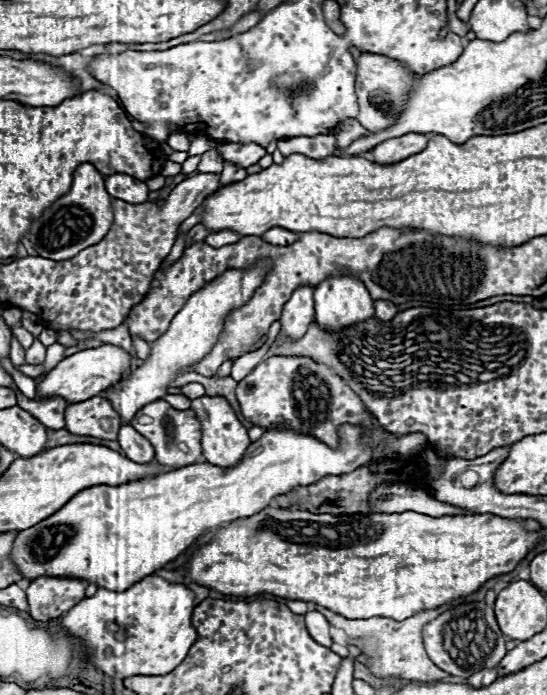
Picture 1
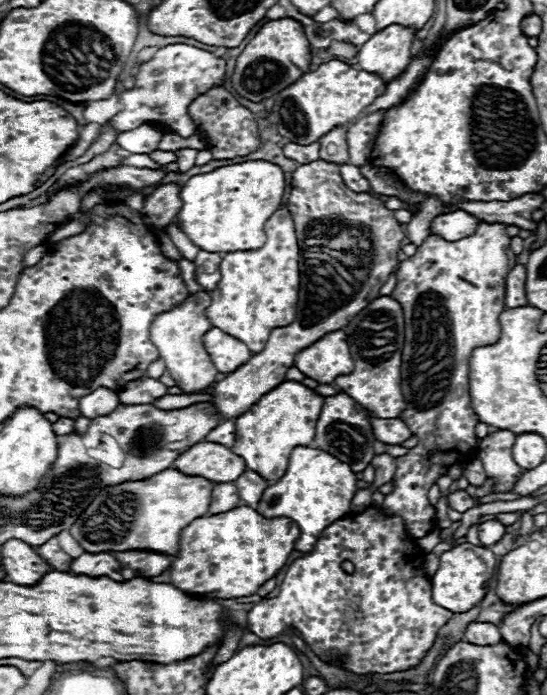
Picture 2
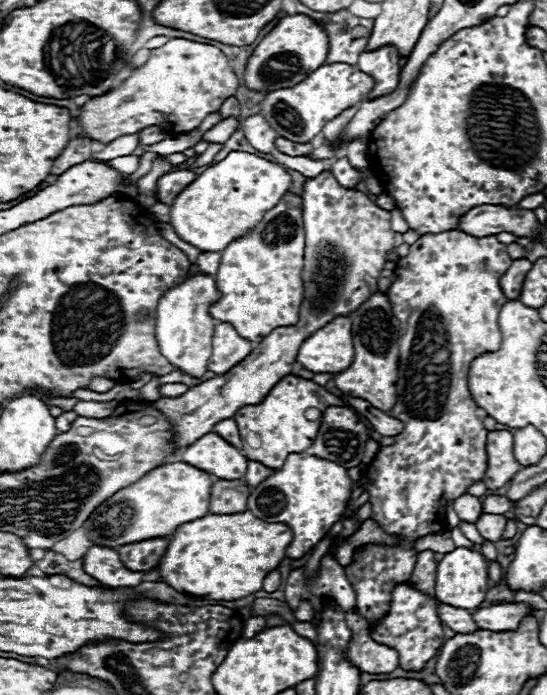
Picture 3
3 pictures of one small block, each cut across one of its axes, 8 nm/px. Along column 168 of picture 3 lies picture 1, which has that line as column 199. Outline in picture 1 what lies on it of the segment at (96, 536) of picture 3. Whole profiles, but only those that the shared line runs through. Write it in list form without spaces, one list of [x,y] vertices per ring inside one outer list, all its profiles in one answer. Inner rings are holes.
[[[346,422],[336,432],[338,446],[330,448],[310,434],[266,430],[232,468],[204,462],[122,486],[86,488],[48,520],[20,530],[12,550],[12,562],[28,580],[36,576],[80,576],[82,580],[96,582],[98,588],[122,592],[176,560],[206,530],[252,516],[266,508],[278,494],[296,486],[314,484],[330,474],[348,474],[360,464],[370,462],[380,446],[384,454],[414,454],[426,444],[424,434],[394,436],[382,426],[364,430],[360,424]]]

